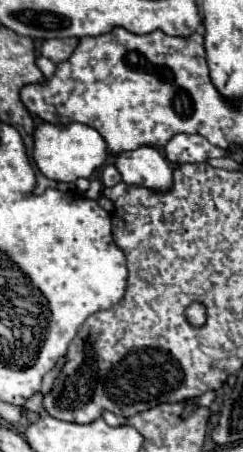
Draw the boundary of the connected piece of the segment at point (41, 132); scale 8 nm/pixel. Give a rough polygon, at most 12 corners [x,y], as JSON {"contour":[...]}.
{"contour":[[40,124],[34,162],[46,178],[90,178],[108,158],[86,124]]}

